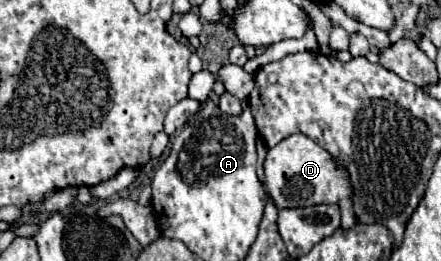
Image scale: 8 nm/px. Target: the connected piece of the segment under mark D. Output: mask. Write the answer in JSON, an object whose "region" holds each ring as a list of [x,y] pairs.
{"region":[[[303,133],[289,135],[279,145],[271,147],[265,159],[265,187],[277,207],[305,207],[305,205],[339,205],[341,225],[351,227],[357,221],[353,211],[353,191],[347,169],[339,167],[335,157]]]}

